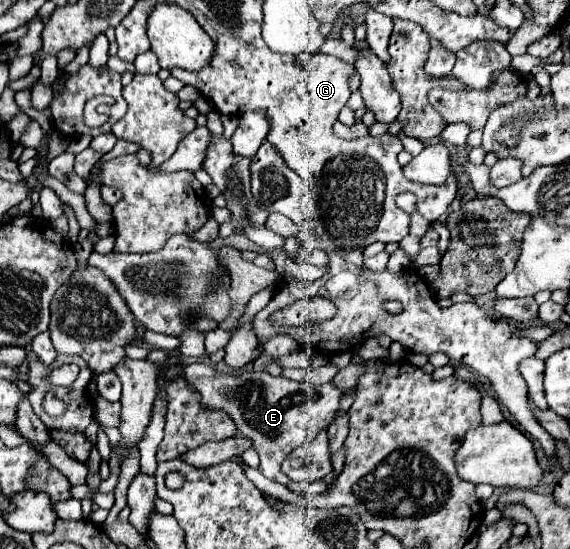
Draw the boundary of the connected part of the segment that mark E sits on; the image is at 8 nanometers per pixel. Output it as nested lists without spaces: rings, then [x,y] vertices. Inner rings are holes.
[[[206,367],[206,387],[196,389],[202,395],[202,407],[212,411],[226,411],[238,431],[254,441],[254,449],[260,455],[260,471],[282,485],[288,485],[290,479],[282,475],[282,461],[294,449],[310,439],[314,439],[316,431],[328,427],[338,411],[338,399],[342,391],[338,391],[332,383],[324,383],[318,389],[306,383],[298,383],[286,377],[274,377],[266,371],[258,373],[252,369],[242,369],[238,373],[216,373]]]

